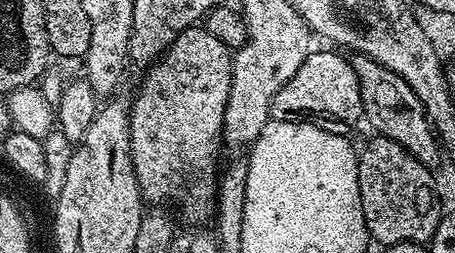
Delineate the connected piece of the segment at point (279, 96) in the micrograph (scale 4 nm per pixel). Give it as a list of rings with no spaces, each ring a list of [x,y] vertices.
[[[313,49],[306,61],[302,61],[298,73],[294,73],[294,77],[290,77],[290,81],[286,81],[282,89],[278,89],[272,102],[271,118],[278,121],[313,123],[339,135],[352,133],[362,123],[364,106],[356,71],[339,50],[328,50],[332,51]]]

